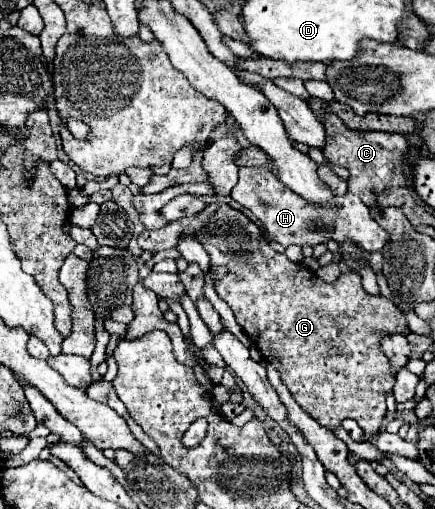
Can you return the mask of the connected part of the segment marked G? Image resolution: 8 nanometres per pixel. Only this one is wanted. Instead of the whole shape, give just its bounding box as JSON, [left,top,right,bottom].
[138,203,410,435]

